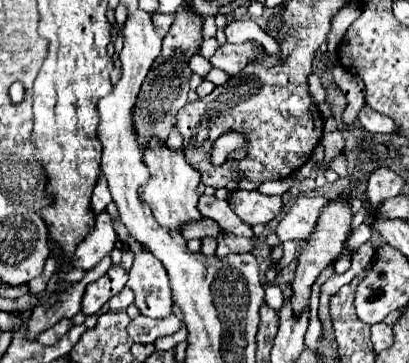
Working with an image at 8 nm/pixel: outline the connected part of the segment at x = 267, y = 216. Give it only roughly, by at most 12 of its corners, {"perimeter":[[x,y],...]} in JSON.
{"perimeter":[[235,191],[229,205],[251,227],[271,223],[279,195]]}

